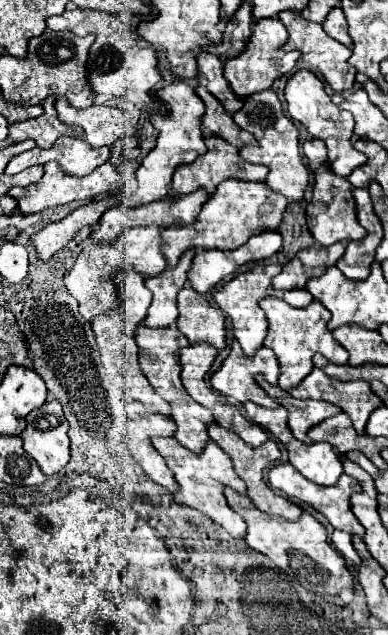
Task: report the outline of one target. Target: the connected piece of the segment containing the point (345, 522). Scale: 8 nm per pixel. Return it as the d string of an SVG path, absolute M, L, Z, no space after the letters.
M286 462L286 464L274 466L274 468L268 472L268 480L270 480L270 486L272 486L272 488L282 490L286 496L290 496L290 498L294 498L294 500L300 500L300 502L312 506L316 512L324 514L324 516L328 518L328 522L330 522L336 530L342 530L342 532L348 532L348 534L364 536L362 524L356 520L356 516L354 516L352 510L350 510L350 496L352 496L354 492L360 492L360 484L358 484L354 478L350 478L348 474L342 474L334 486L326 488L326 486L316 486L314 482L306 480L296 468L292 468L292 466Z

